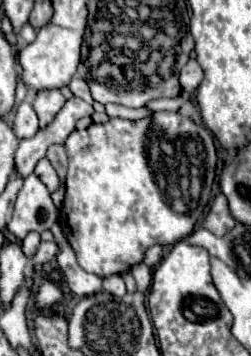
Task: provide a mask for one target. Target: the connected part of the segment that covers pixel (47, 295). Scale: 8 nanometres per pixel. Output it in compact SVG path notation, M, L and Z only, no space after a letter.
M45 280L45 284L37 290L37 306L39 308L49 308L53 302L59 302L61 300L61 288L49 280Z

